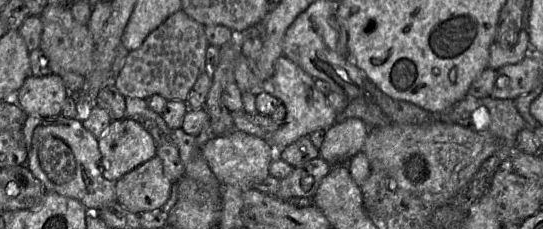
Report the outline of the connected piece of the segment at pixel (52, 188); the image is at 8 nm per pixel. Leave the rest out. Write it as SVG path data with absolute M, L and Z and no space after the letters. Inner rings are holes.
M27 115L22 130L27 150L26 167L43 183L47 192L74 198L90 210L99 210L106 204L116 201L116 182L106 179L103 175L98 139L84 128L80 120L61 115L50 117Z

